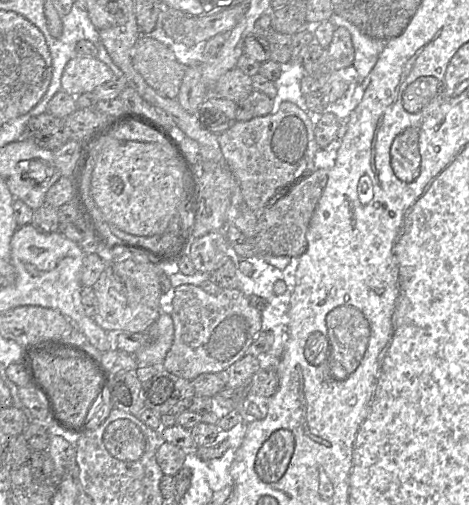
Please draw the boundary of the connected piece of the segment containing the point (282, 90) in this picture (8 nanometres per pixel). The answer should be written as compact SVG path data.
M289 61L281 65L281 75L275 82L277 102L288 101L307 111L305 96L301 92L301 80L306 75L302 62Z

